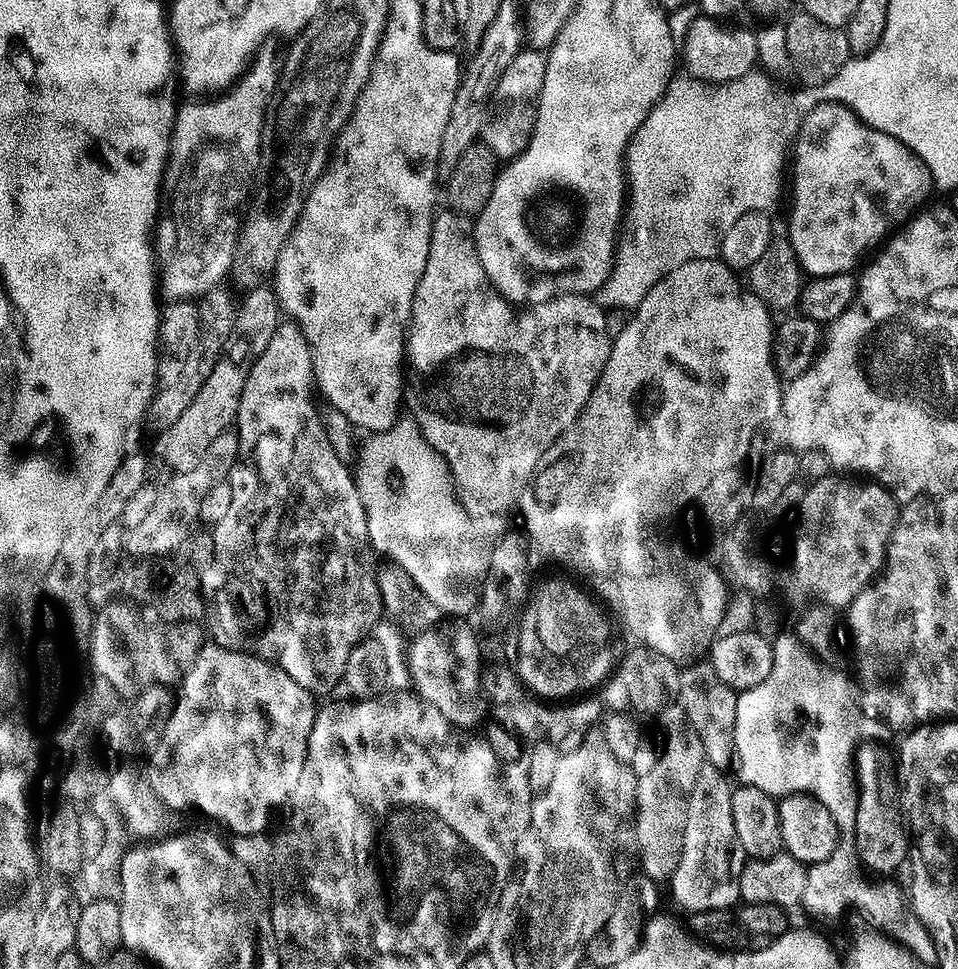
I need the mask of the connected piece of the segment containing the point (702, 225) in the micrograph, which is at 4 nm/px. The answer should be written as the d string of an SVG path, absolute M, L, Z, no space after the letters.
M753 70L744 79L726 84L706 84L704 81L697 80L696 77L687 74L677 75L668 84L668 89L664 91L662 98L650 110L650 114L646 114L642 126L638 126L638 130L632 135L632 141L628 143L628 150L624 153L626 211L622 221L622 231L616 245L616 258L612 262L612 272L604 285L594 294L594 299L601 308L605 310L611 310L611 308L631 310L636 308L642 302L644 295L660 279L666 274L670 274L678 266L682 266L691 260L711 260L719 257L720 243L726 234L726 230L730 230L730 226L734 226L734 222L738 222L738 218L742 218L742 214L750 214L751 212L771 213L773 211L772 207L780 200L780 187L783 184L785 187L786 184L786 165L790 160L796 131L800 128L802 112L801 109L796 109L791 94L783 92L771 79L775 80L767 71Z

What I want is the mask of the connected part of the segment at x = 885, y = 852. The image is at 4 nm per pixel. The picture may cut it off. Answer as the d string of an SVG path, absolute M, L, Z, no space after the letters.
M864 746L857 751L854 772L858 779L860 790L860 801L858 802L858 814L856 815L856 852L859 863L870 871L877 872L877 877L888 878L891 872L896 872L900 868L900 863L905 863L910 838L906 833L906 824L902 819L902 812L899 807L880 789L880 764L876 761L876 752L872 746Z

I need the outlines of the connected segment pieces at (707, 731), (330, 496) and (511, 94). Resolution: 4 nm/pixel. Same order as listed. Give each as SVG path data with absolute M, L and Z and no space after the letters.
M692 662L680 669L678 703L684 707L690 726L701 739L705 761L714 765L715 768L727 769L734 760L737 695L735 688L726 686L726 682L718 678L711 662Z
M281 322L276 325L274 334L270 334L266 350L262 350L262 354L258 354L253 360L246 378L246 386L242 386L242 398L238 402L234 421L238 454L226 481L230 486L230 507L226 518L222 518L222 522L218 522L211 529L212 559L203 571L201 591L206 605L206 625L208 624L209 630L212 631L211 639L218 646L235 652L249 652L251 656L271 660L282 670L286 670L286 674L290 674L290 678L294 678L294 682L298 682L298 686L305 688L311 696L323 698L330 695L336 687L338 689L341 687L350 652L364 639L373 635L374 629L381 623L384 606L382 594L379 593L378 568L376 568L378 553L370 542L366 510L360 491L356 488L349 467L334 454L330 438L326 438L321 413L318 408L316 412L316 404L312 401L312 392L314 396L312 359L306 338L299 324Z
M525 47L516 55L514 62L506 66L502 78L492 95L492 106L488 123L482 133L483 143L487 144L492 155L497 158L511 158L523 151L532 133L532 121L536 114L536 101L546 78L547 55L535 48Z

